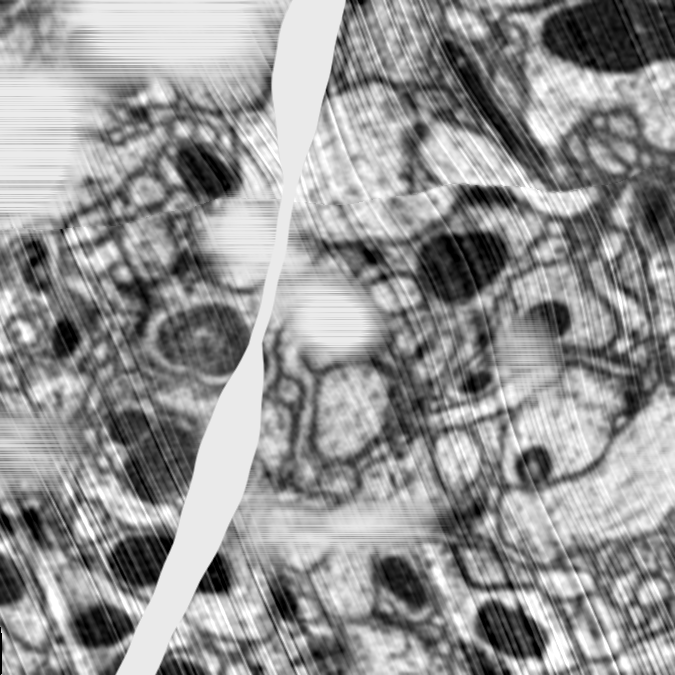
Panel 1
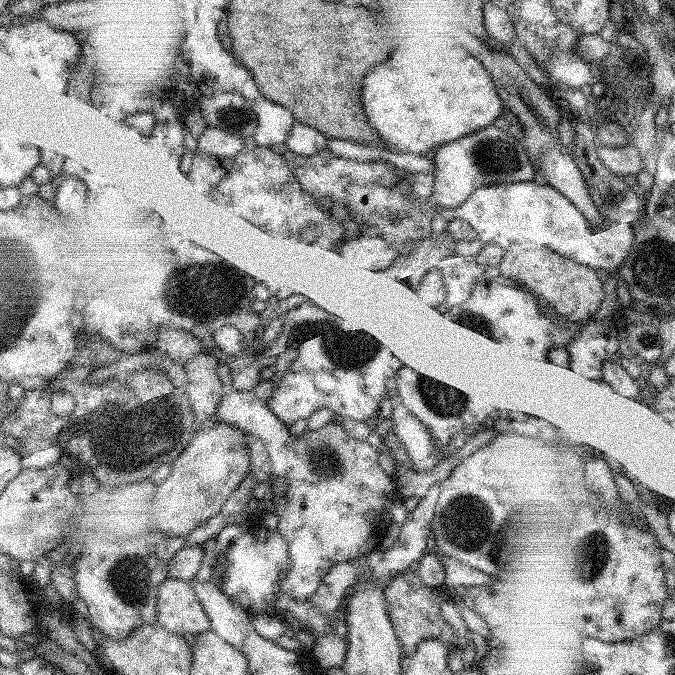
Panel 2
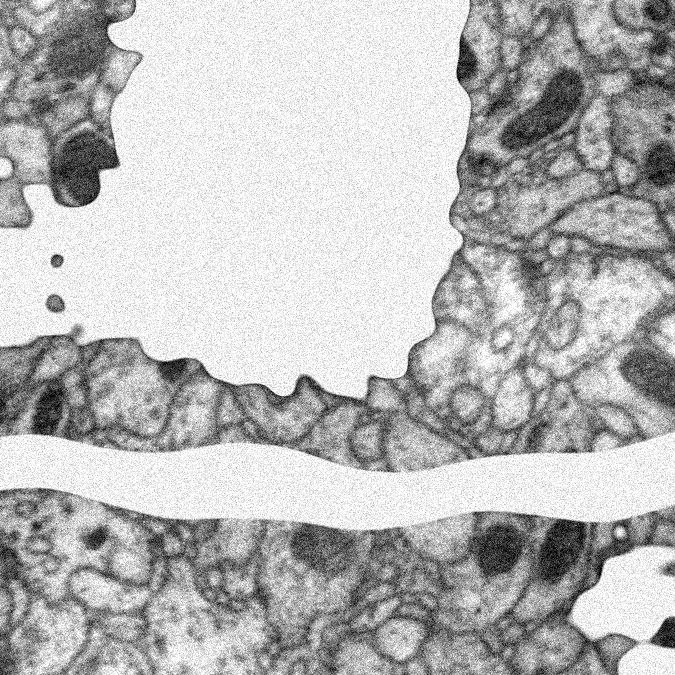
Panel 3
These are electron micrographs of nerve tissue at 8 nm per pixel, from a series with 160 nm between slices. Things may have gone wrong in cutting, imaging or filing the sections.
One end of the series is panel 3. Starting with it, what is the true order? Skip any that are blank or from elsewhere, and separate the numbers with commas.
3, 2, 1

